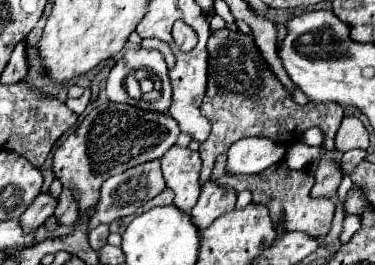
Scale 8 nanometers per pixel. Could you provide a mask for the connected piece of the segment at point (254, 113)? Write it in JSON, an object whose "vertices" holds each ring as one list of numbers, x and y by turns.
{"vertices":[[220,29,212,31,212,37,208,41,208,53,210,53,210,65,208,65,208,91,200,105,200,111,210,119,212,133,210,137,200,145,200,157,202,157,202,173,200,173,200,185,204,185,210,177,210,171,214,167,214,161,218,155,228,153,230,145,244,137,268,137,280,145,296,143,300,141,302,133,308,127,320,127,324,133,324,151,334,149,334,137,338,131,338,125,342,123,344,109,340,105,296,105,292,97,284,91,272,69,266,65,266,61,260,57,260,51,252,39,252,35,244,35,238,29]]}

